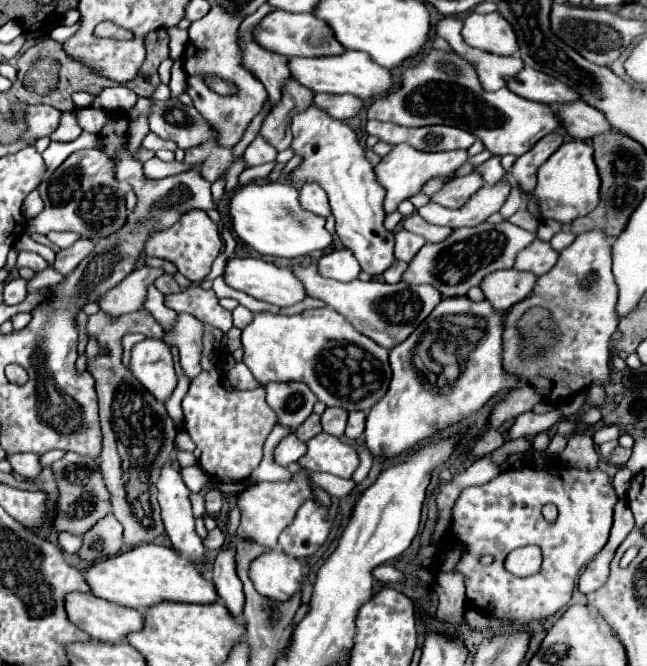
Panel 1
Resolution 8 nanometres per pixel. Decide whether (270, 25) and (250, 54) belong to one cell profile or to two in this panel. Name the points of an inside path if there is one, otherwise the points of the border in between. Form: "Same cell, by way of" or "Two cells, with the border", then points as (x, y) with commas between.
Two cells, with the border (274, 9), (272, 12), (264, 15), (264, 18), (260, 19), (260, 22), (255, 27), (252, 27), (252, 37), (254, 37), (256, 45), (275, 54)

